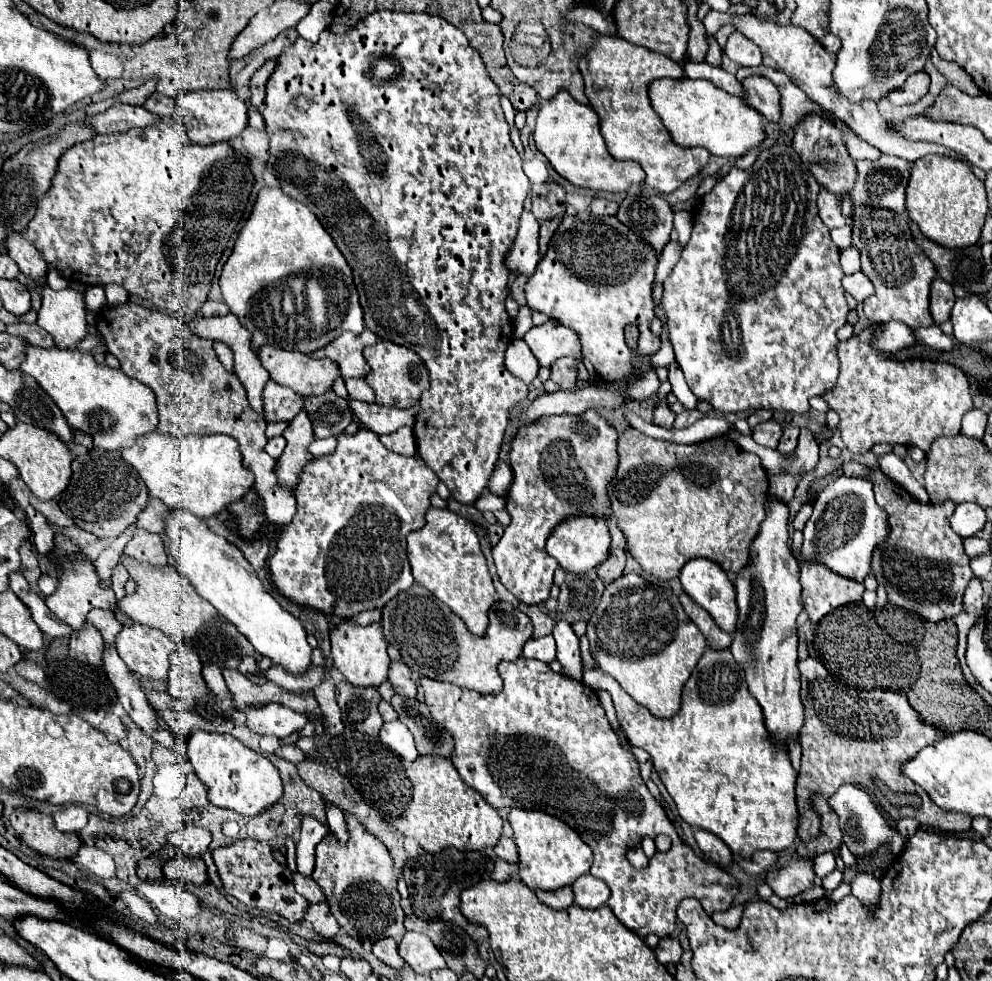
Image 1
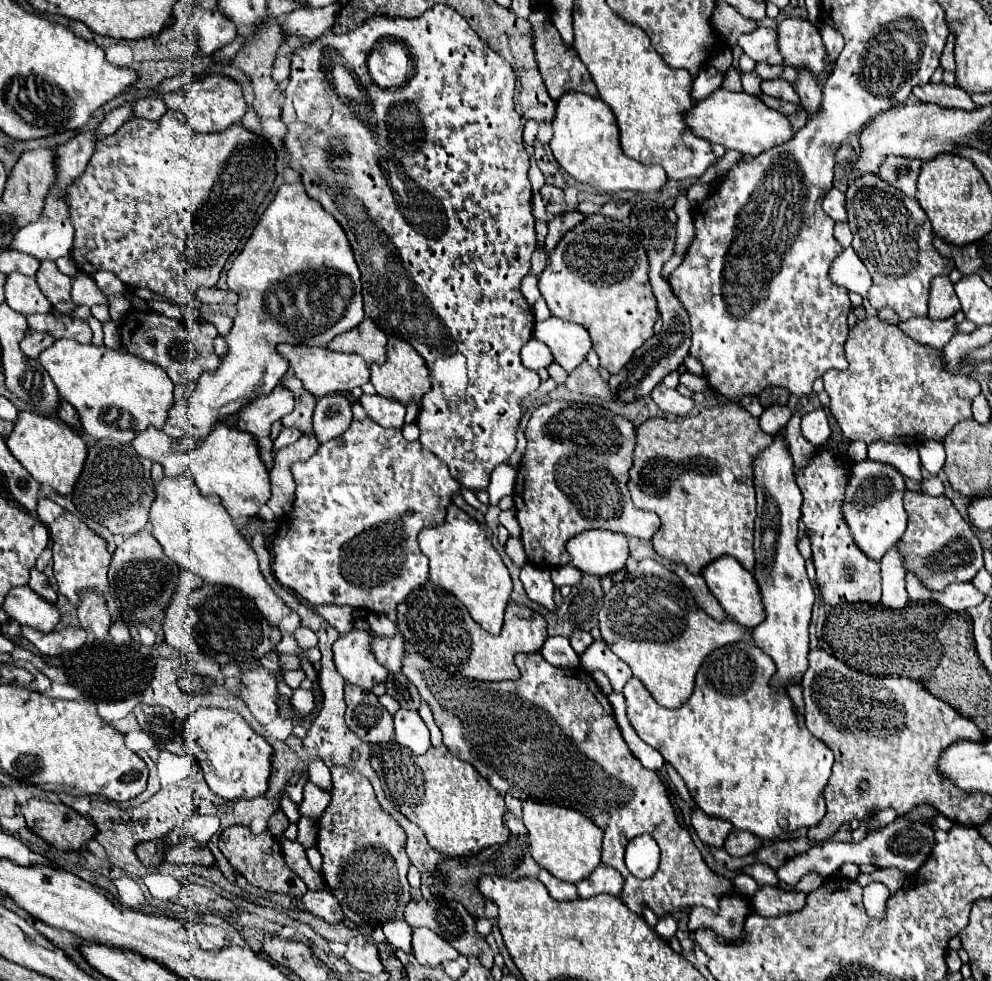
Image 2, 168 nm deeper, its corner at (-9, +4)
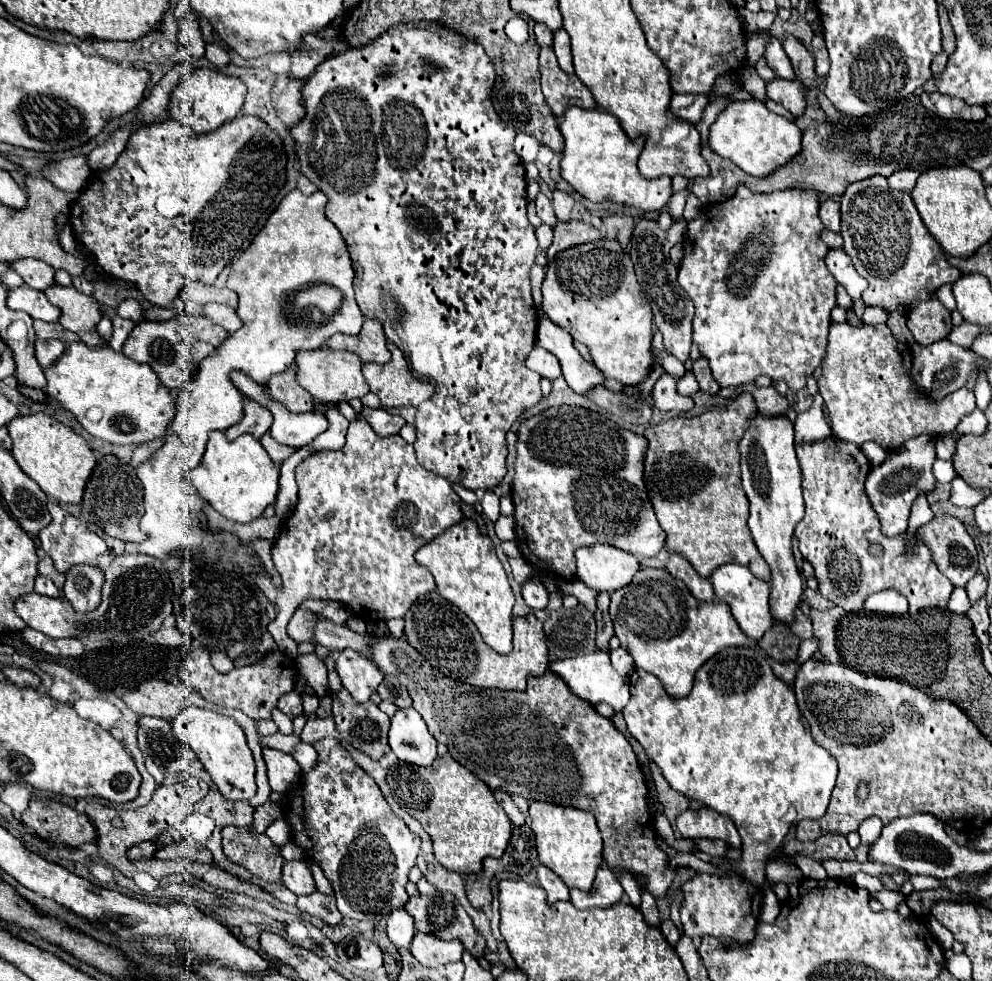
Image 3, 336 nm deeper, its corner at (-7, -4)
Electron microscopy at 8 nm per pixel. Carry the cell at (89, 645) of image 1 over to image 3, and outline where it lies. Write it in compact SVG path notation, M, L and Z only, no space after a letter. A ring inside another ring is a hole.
M74 566L66 574L64 596L76 612L92 612L98 608L104 574L92 566Z

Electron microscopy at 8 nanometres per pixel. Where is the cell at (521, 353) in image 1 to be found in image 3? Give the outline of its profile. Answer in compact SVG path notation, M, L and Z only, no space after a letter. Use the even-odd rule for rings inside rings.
M534 346L532 352L528 354L526 368L538 372L542 378L548 378L548 380L554 380L554 378L558 378L562 374L556 356L550 354L548 350L540 348L540 346Z

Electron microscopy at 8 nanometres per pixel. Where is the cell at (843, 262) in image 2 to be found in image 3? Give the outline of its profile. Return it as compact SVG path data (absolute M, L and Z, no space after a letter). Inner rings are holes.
M838 248L838 250L830 250L826 256L826 266L830 270L830 274L838 280L838 284L842 284L846 288L846 292L852 296L852 300L862 298L862 292L866 290L868 282L854 270L854 264L850 262L850 256Z

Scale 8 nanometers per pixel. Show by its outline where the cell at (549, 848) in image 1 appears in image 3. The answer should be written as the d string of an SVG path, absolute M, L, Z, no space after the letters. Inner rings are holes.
M530 802L530 828L536 836L538 860L562 878L568 888L590 890L596 870L602 864L602 836L592 814L548 802Z

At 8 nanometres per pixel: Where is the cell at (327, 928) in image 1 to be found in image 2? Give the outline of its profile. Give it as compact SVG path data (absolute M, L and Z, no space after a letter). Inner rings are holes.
M324 888L324 890L318 890L318 892L312 892L308 890L302 898L300 898L302 906L312 912L314 916L326 920L326 922L342 922L344 920L344 914L342 914L342 908L338 904L338 900L334 898L334 894Z

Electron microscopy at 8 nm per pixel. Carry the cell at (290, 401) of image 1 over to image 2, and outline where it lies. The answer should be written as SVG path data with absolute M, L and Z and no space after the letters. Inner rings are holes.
M276 386L270 394L260 396L252 406L240 410L240 418L236 418L236 428L254 434L260 456L270 473L272 466L272 442L270 442L270 426L292 412L294 398L290 390Z

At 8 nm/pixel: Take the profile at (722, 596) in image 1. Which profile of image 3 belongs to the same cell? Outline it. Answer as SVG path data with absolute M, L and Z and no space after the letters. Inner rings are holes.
M724 564L720 568L716 568L710 576L710 582L714 586L714 594L720 602L728 604L732 610L732 616L736 618L740 630L752 638L752 640L760 640L762 634L772 626L772 616L770 616L770 604L768 604L768 596L770 596L770 586L764 580L758 580L746 566L740 564Z

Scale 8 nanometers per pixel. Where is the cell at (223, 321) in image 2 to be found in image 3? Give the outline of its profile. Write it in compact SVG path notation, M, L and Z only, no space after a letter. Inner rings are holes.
M206 304L206 306L202 306L202 314L204 314L206 318L210 318L214 324L222 326L226 332L236 332L236 330L242 326L242 322L240 322L240 318L236 316L236 312L234 312L232 308L228 308L228 306Z

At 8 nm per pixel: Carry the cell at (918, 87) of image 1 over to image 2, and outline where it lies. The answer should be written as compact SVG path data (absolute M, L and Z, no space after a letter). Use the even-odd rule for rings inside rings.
M928 82L924 86L916 86L914 94L922 100L922 102L932 102L944 108L962 108L962 110L976 110L976 104L972 102L972 98L960 90L958 86L946 86L946 84L934 84Z

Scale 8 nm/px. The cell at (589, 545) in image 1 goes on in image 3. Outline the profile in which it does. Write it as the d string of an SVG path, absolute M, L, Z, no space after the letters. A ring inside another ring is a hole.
M594 544L590 548L576 550L576 578L596 592L614 592L632 582L632 576L640 570L636 556L616 550L612 546Z

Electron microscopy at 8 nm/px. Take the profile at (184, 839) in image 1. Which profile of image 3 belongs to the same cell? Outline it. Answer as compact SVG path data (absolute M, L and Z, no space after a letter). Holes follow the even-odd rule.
M190 814L186 816L186 820L182 822L182 828L180 828L180 834L184 838L190 838L190 840L196 840L196 842L206 842L210 838L214 830L214 820L208 818L208 816L202 816L202 814Z

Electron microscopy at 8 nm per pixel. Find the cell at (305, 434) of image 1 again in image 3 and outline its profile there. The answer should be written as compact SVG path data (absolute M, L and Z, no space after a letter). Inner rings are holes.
M294 366L282 374L274 374L268 380L268 394L270 394L270 398L274 398L278 404L286 406L294 414L314 410L314 400L296 382L296 368Z

